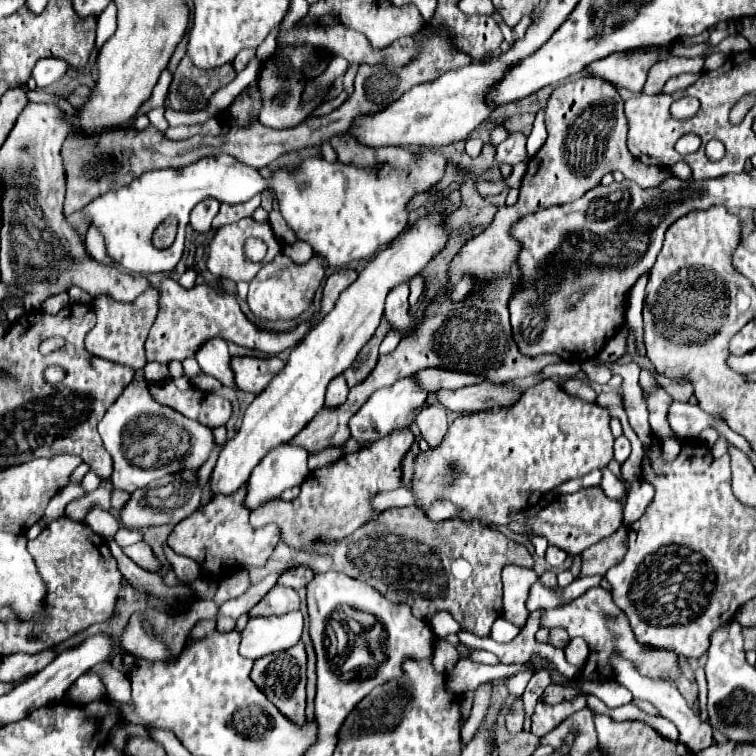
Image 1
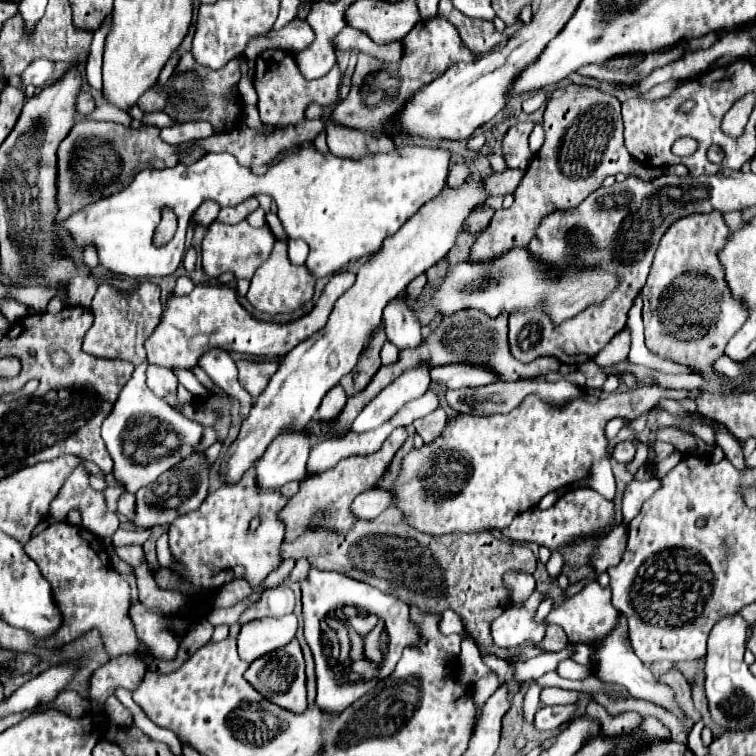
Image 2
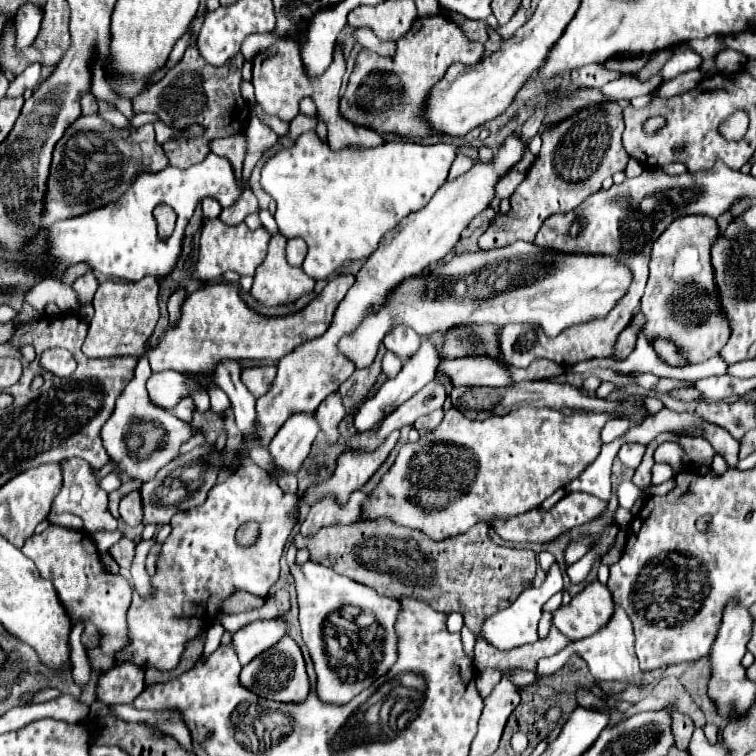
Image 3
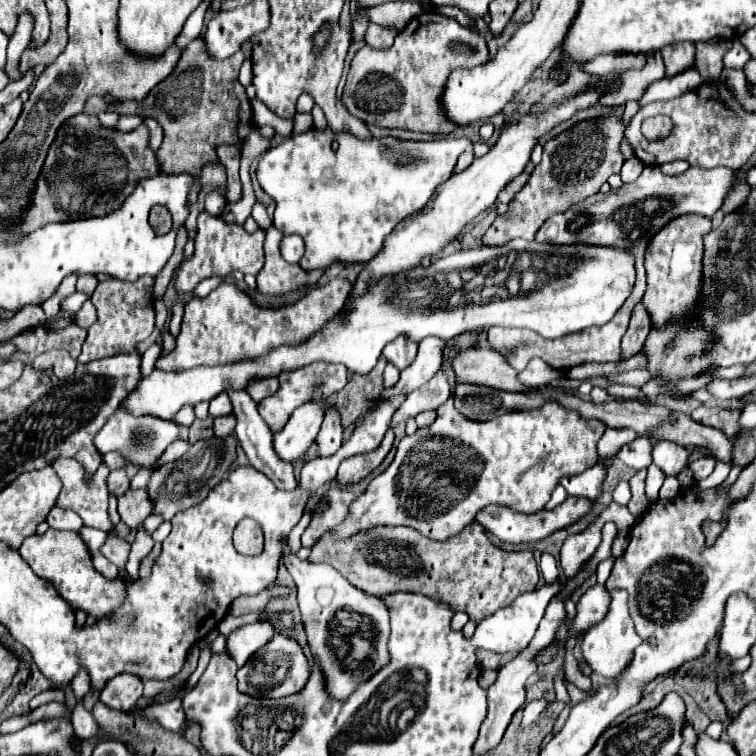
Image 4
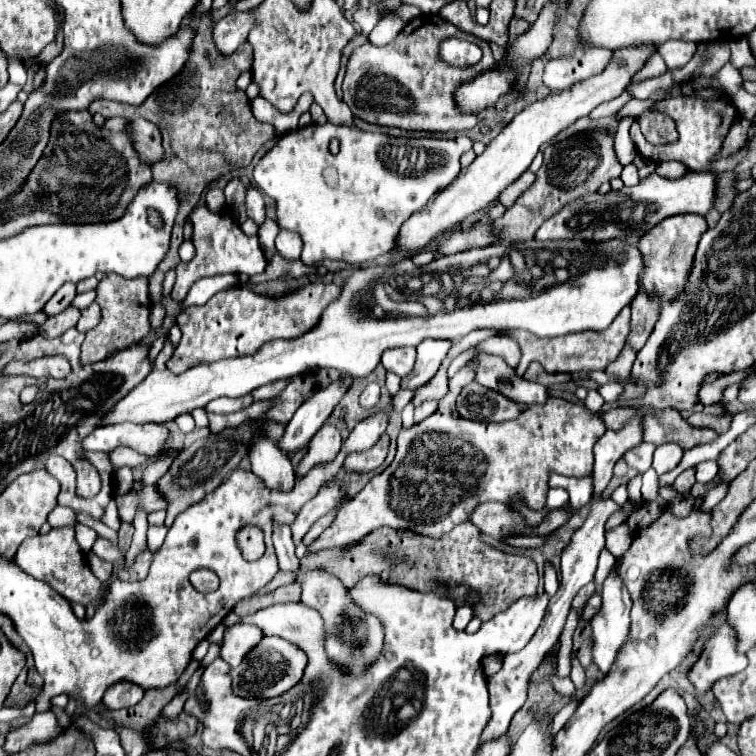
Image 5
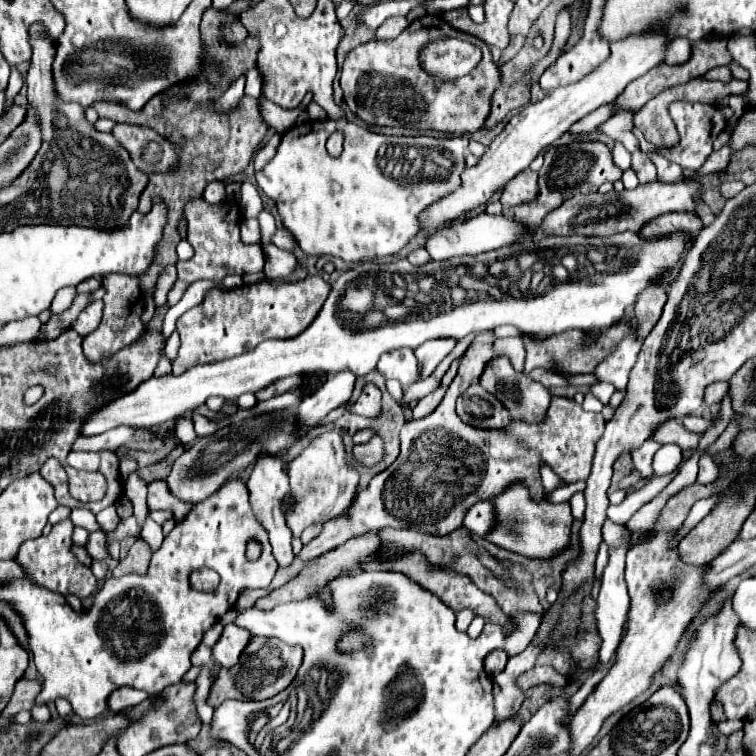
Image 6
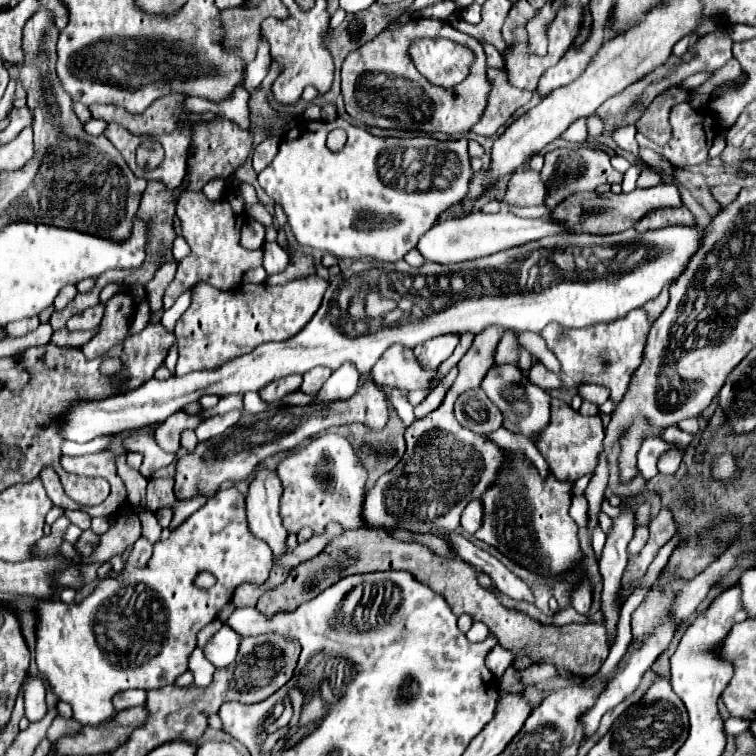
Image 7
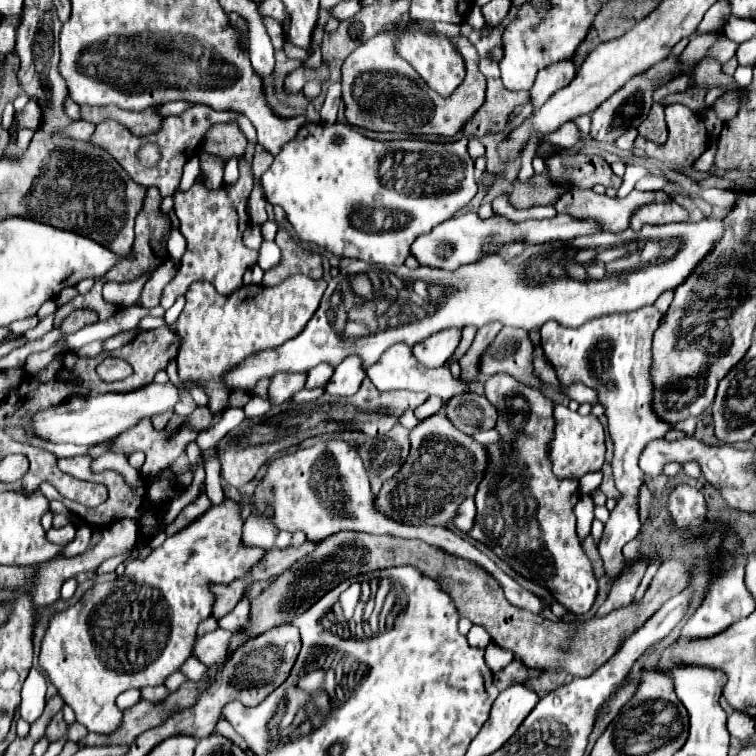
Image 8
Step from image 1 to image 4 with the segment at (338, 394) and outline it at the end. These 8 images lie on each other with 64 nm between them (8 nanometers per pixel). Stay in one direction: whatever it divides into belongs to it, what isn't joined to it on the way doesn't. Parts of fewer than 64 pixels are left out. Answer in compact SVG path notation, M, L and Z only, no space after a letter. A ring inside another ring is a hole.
M332 406L332 408L328 408L328 416L324 416L324 424L316 436L316 446L318 446L316 454L320 458L332 456L332 454L336 454L340 444L342 444L342 426L340 426L338 412Z

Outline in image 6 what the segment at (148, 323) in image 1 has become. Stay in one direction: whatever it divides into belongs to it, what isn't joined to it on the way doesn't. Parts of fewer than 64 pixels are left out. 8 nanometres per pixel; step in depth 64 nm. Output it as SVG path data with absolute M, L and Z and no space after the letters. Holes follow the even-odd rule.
M110 274L104 280L104 288L106 288L106 296L104 296L104 316L102 316L102 322L100 322L100 326L92 334L84 336L84 342L82 342L84 356L90 362L100 362L102 358L118 352L120 348L132 344L132 340L138 340L138 336L146 330L146 326L140 322L140 314L142 314L144 302L142 302L138 280L134 276Z

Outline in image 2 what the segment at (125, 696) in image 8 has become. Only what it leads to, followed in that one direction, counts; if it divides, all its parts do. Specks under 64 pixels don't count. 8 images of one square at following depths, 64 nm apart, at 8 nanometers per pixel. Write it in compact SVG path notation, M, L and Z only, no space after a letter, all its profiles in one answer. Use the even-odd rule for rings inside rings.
M124 654L108 660L102 668L98 668L90 678L90 700L100 704L106 702L118 688L126 688L130 692L136 690L140 680L146 674L146 662L134 654Z

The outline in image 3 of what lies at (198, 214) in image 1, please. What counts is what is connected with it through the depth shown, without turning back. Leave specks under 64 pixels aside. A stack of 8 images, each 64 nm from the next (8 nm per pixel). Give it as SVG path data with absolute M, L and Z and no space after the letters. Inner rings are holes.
M204 198L202 202L202 210L204 210L204 218L216 218L222 212L222 206L216 198Z

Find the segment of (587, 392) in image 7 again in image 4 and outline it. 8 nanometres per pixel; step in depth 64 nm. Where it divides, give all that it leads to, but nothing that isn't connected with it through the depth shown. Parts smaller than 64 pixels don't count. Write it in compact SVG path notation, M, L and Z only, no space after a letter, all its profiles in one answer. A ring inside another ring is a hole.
M612 384L612 386L608 386L606 388L606 392L608 392L608 396L612 396L612 398L638 398L638 394L640 394L640 390L638 388L632 388L632 386L616 386L616 384Z

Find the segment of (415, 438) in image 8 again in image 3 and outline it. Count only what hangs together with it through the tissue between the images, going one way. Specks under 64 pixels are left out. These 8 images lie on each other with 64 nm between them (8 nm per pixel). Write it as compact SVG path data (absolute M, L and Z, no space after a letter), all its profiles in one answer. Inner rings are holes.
M532 406L518 408L518 410L514 410L514 412L506 414L506 416L492 416L492 418L486 418L486 420L470 420L462 412L458 412L456 408L448 408L444 412L442 422L436 426L436 430L432 430L426 436L420 436L418 442L408 442L408 444L404 444L400 448L392 468L382 476L382 480L376 484L376 488L368 494L368 500L364 500L360 520L388 518L394 524L402 524L402 526L408 526L408 528L418 528L420 532L424 532L432 540L446 540L450 536L464 534L476 522L486 522L486 520L490 520L494 516L516 516L516 514L524 514L528 510L540 508L540 504L548 496L552 496L558 488L566 486L570 480L578 478L598 458L600 448L602 448L602 444L600 444L600 430L604 428L606 422L608 422L608 416L600 416L600 414L578 414L578 412L574 412L574 414L562 416L562 412L558 412L558 410L552 410L552 408L532 408Z

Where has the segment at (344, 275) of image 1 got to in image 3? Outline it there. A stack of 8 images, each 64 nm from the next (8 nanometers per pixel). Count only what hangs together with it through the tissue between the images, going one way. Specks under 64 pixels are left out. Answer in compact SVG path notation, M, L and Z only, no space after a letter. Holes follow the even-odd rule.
M340 274L326 284L300 312L288 316L262 316L254 312L242 298L236 284L216 282L190 294L182 304L182 318L174 328L162 336L160 344L148 350L150 366L154 372L210 372L224 360L268 360L278 362L294 348L322 336L332 324L334 310L354 284L354 276Z

